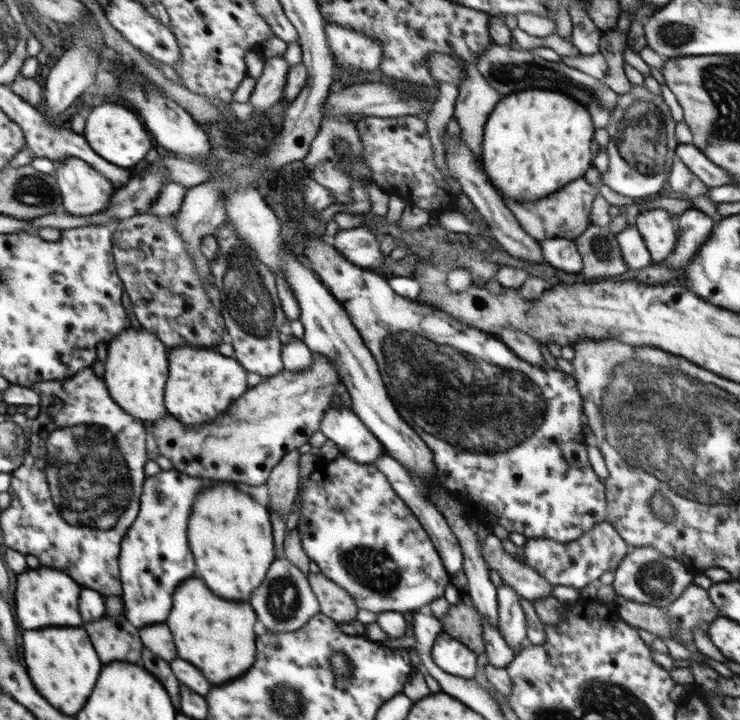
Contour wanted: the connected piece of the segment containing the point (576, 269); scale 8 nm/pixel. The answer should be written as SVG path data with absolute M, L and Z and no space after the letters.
M565 238L538 240L542 254L552 267L564 272L580 273L584 268L582 256L577 250L575 241Z

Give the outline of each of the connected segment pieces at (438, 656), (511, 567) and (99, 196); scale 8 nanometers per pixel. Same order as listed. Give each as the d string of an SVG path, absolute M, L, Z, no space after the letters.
M442 631L434 641L432 650L434 664L447 674L459 678L474 679L477 655L458 639Z
M493 533L486 536L481 553L489 568L501 576L503 584L512 586L520 597L533 602L553 596L554 586L526 563L516 560L514 554L506 552L500 538Z
M72 155L61 160L56 177L63 207L72 216L104 212L117 190L87 162Z

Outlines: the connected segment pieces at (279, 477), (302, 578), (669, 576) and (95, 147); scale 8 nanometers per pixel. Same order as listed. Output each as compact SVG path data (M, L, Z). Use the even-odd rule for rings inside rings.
M298 449L287 452L278 465L270 471L265 482L269 492L268 507L273 508L278 514L288 515L297 500L300 456Z
M286 557L274 559L262 584L253 590L252 598L248 604L252 604L258 620L270 633L296 631L320 612L320 604L309 585L307 575L304 575Z
M650 545L630 547L614 572L612 585L616 595L665 610L693 584L694 576L684 563L668 558Z
M102 104L93 108L86 118L83 137L91 149L108 162L119 167L135 170L144 164L144 156L150 150L150 135L145 124L138 119L138 114L128 107L118 104Z

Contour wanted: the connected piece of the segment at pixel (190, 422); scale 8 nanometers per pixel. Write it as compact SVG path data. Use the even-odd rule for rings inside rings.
M174 347L168 350L168 378L165 384L164 402L167 412L186 426L201 425L213 421L248 389L248 371L235 359L212 348Z

